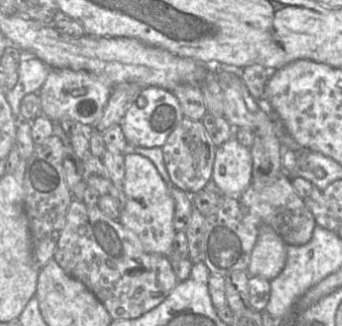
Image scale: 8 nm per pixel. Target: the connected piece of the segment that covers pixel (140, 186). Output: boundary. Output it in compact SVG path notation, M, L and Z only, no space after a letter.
M136 153L124 154L125 176L123 191L126 195L125 208L120 212L118 221L135 233L147 253L167 256L173 251L176 230L173 225L174 200L170 190L154 163Z

